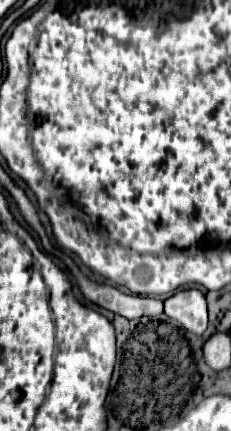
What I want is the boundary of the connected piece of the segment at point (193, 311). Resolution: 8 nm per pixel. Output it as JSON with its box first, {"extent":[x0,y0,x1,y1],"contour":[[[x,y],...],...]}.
{"extent":[164,290,208,334],"contour":[[[180,290],[174,296],[164,300],[164,314],[172,320],[180,322],[186,330],[192,330],[194,334],[202,334],[208,326],[208,310],[206,310],[206,298],[200,290]]]}

